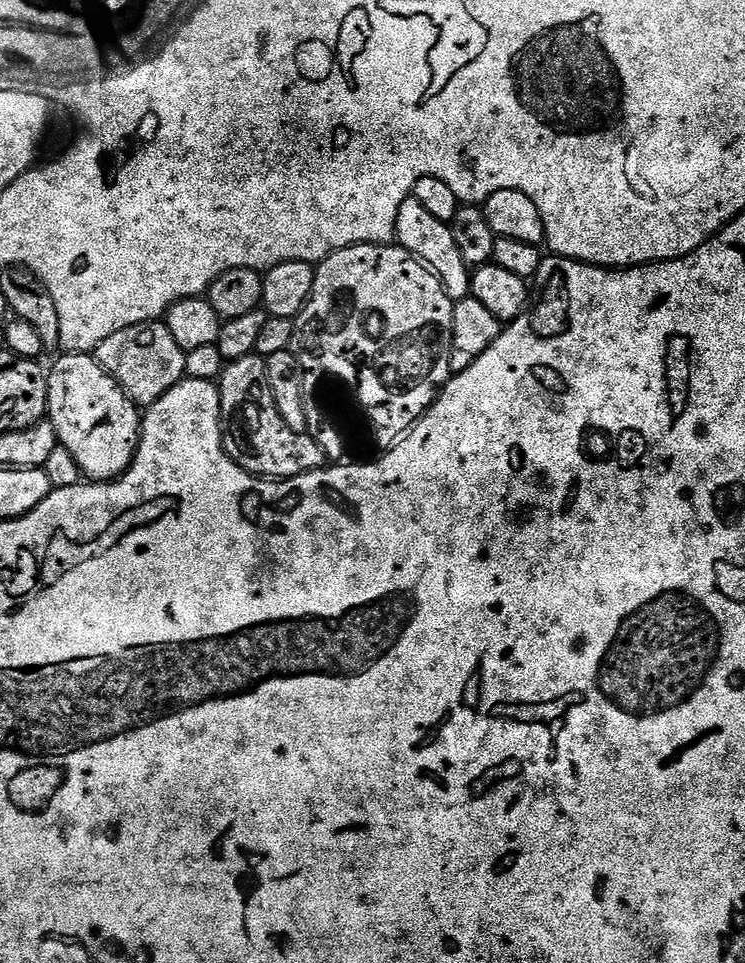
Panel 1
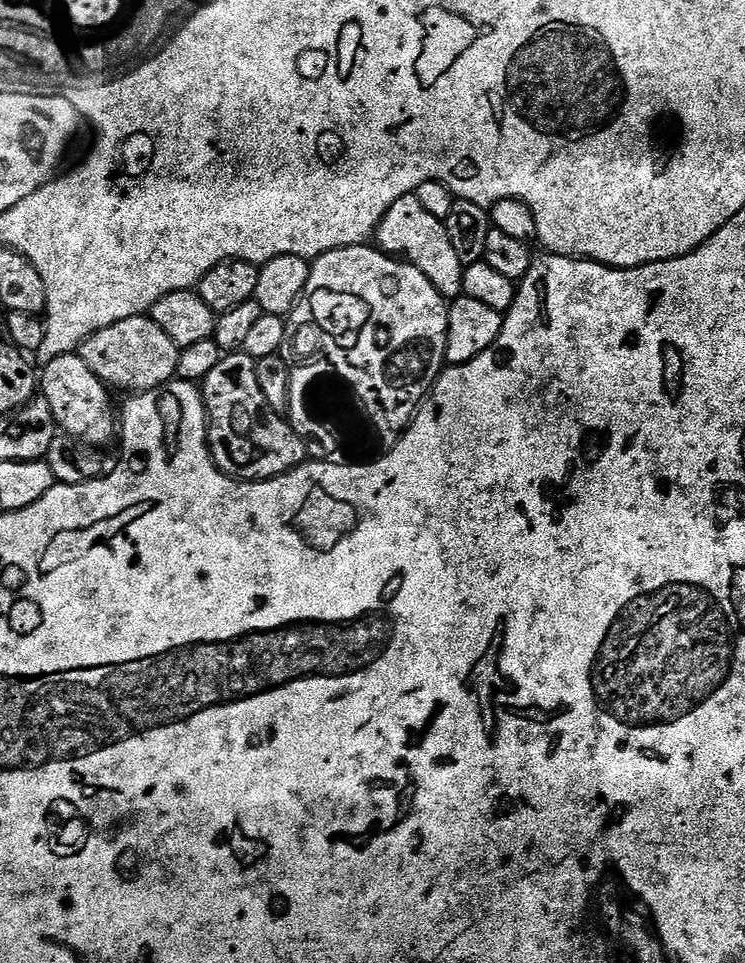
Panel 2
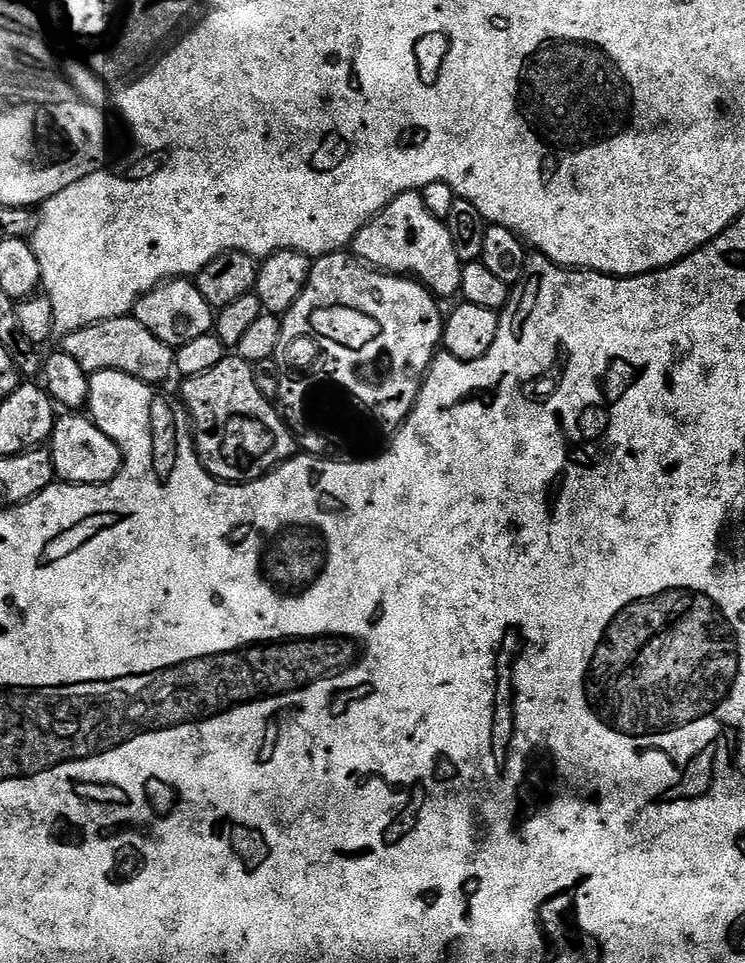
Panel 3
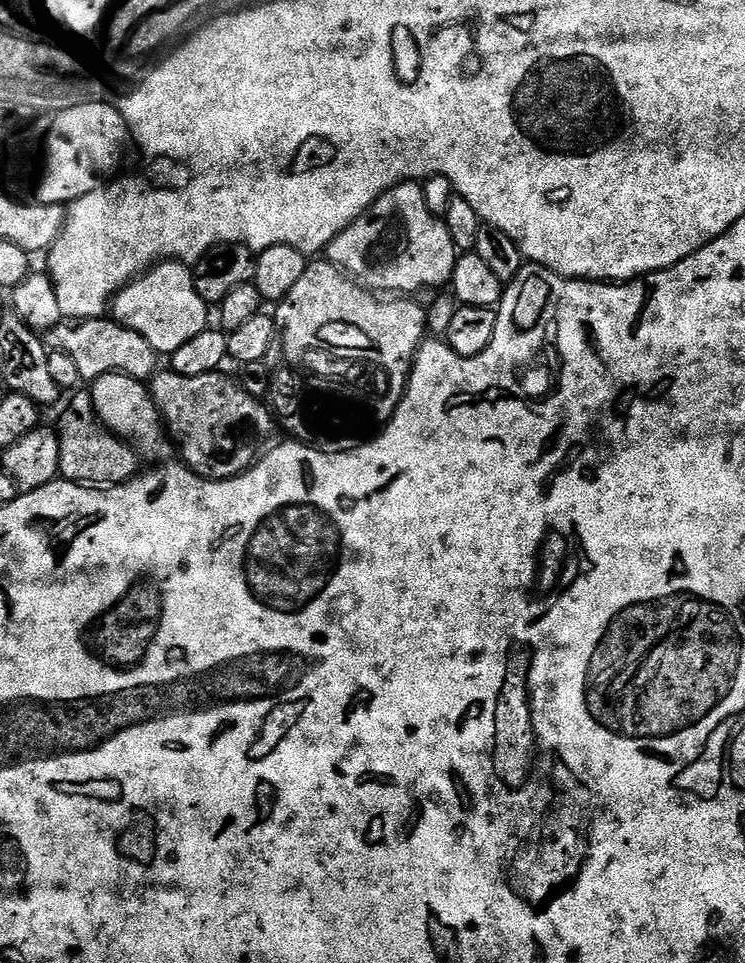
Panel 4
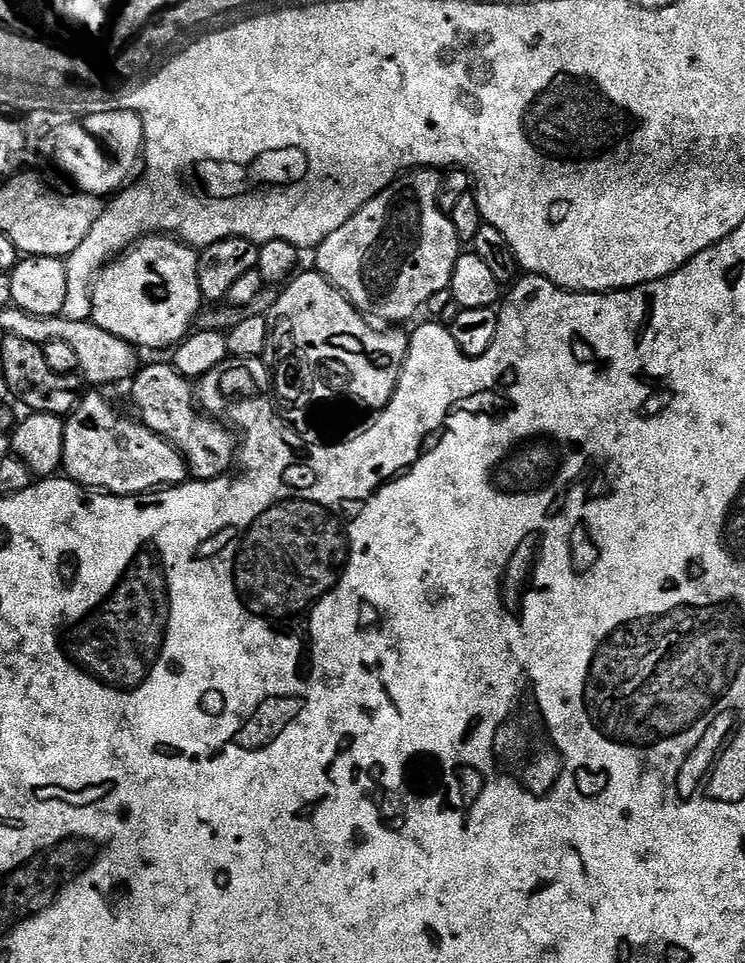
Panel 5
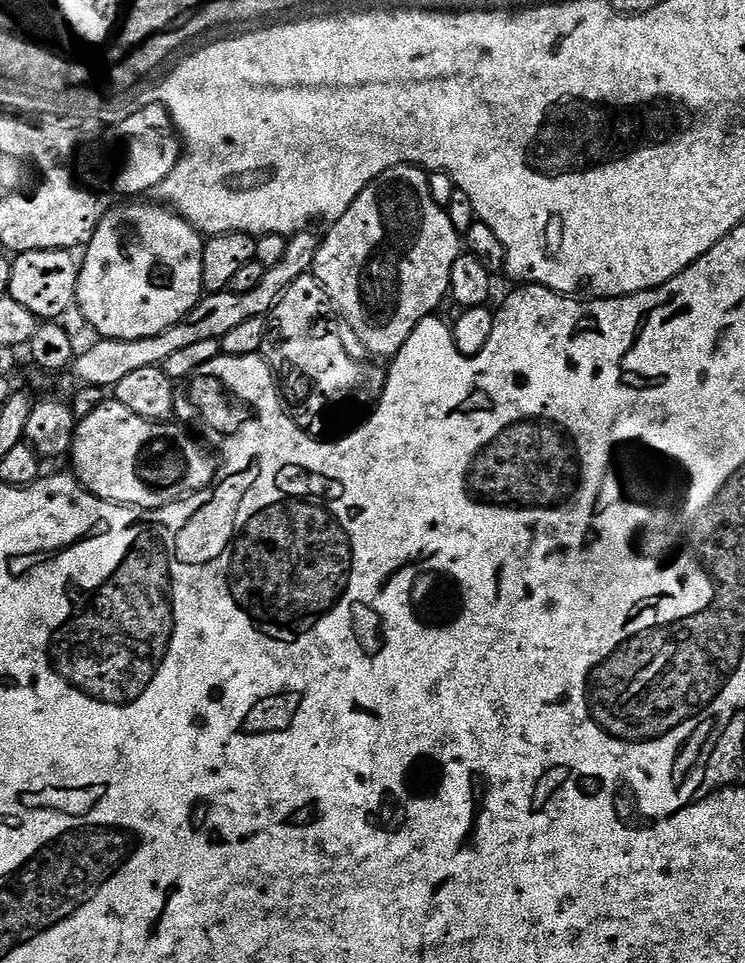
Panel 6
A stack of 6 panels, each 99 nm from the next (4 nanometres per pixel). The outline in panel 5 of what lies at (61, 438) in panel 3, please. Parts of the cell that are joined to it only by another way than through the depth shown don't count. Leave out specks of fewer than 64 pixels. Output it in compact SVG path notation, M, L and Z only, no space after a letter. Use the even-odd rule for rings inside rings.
M85 391L77 407L64 420L63 475L82 488L106 492L109 496L143 496L145 492L155 492L174 484L185 483L190 473L184 455L166 438L154 434L154 430L140 423L139 419L132 417L131 420L116 412L115 406L100 392L103 391Z

